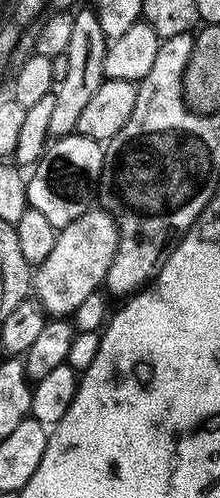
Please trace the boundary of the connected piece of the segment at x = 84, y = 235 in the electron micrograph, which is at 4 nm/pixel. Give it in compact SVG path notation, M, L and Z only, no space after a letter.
M91 209L83 213L71 225L60 228L57 232L55 249L47 256L47 261L43 261L35 271L31 279L31 291L35 296L42 312L49 317L69 317L72 316L76 308L86 300L91 294L99 291L104 284L105 274L115 257L117 248L117 226L113 223L113 216L100 209Z

